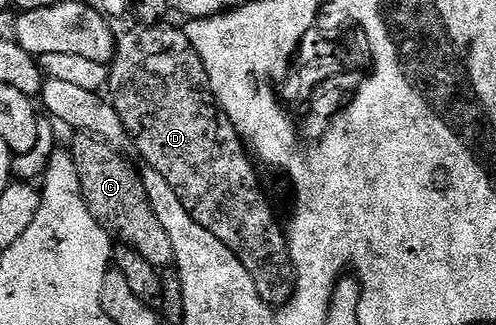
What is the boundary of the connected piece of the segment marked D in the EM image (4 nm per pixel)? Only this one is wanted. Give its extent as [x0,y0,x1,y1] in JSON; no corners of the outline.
[107,16,294,308]

